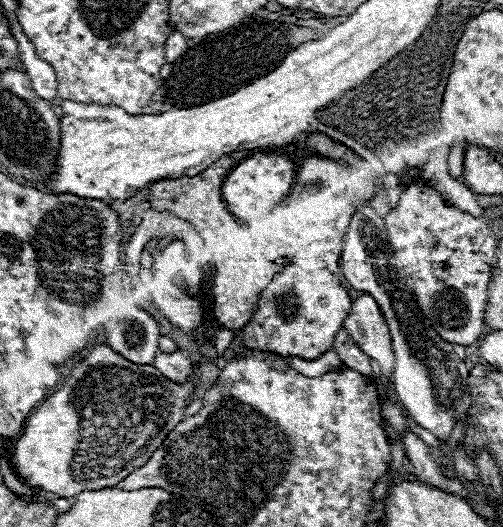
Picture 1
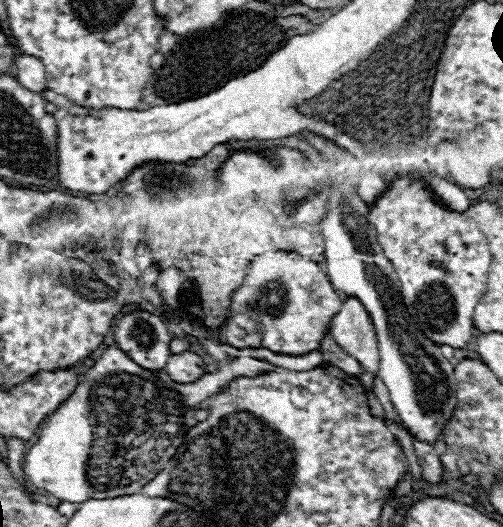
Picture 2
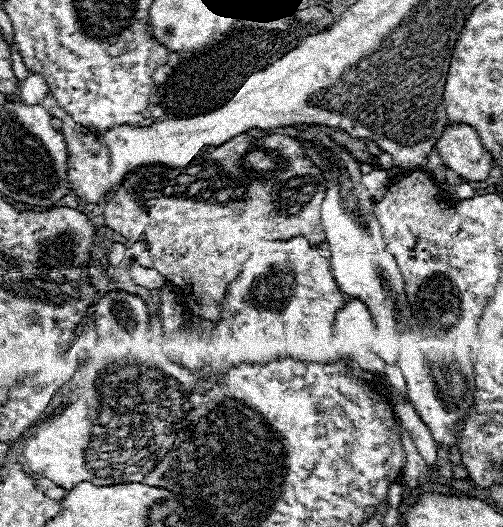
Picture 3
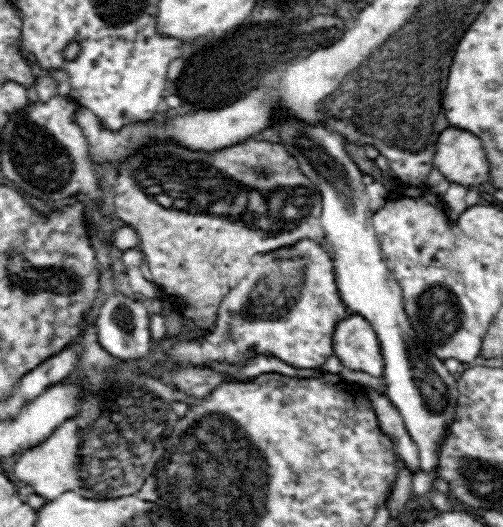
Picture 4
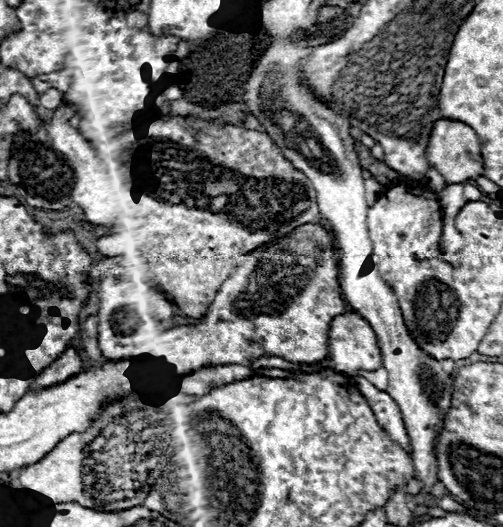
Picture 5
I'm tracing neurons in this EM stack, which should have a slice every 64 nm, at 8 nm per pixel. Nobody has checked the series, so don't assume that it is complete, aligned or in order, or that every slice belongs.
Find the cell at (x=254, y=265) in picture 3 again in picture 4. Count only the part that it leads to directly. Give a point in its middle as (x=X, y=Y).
(x=288, y=306)

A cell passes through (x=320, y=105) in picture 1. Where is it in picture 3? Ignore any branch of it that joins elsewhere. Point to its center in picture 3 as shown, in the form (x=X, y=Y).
(x=380, y=74)

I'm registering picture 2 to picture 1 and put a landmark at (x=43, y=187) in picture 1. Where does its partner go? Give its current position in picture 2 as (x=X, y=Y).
(x=32, y=181)

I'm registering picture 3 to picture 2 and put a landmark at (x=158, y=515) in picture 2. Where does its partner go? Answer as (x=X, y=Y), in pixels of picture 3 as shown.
(x=154, y=501)

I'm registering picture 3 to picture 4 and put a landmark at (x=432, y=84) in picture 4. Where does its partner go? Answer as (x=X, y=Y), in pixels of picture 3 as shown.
(x=430, y=74)

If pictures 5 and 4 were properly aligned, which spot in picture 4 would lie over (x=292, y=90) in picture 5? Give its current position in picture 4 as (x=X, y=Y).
(x=294, y=97)

